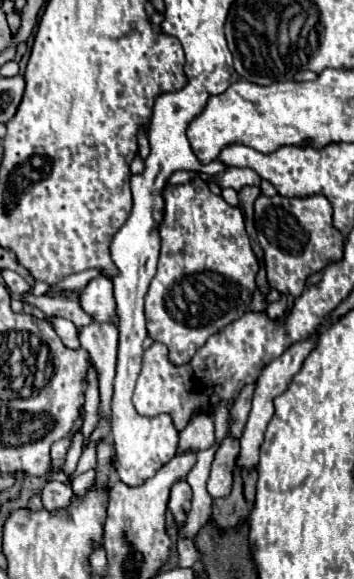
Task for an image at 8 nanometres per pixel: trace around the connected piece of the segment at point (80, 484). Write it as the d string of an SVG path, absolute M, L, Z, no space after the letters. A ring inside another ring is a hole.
M87 471L87 473L79 475L77 479L73 479L73 491L75 491L75 495L85 495L87 493L87 489L93 483L93 475L95 475L95 471Z

